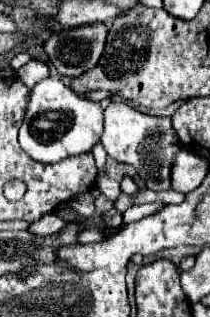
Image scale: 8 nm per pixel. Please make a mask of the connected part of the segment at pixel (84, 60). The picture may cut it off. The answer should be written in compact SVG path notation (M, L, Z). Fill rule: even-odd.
M104 23L76 27L76 31L52 33L44 43L44 51L64 79L76 79L98 65L106 37L108 27Z

